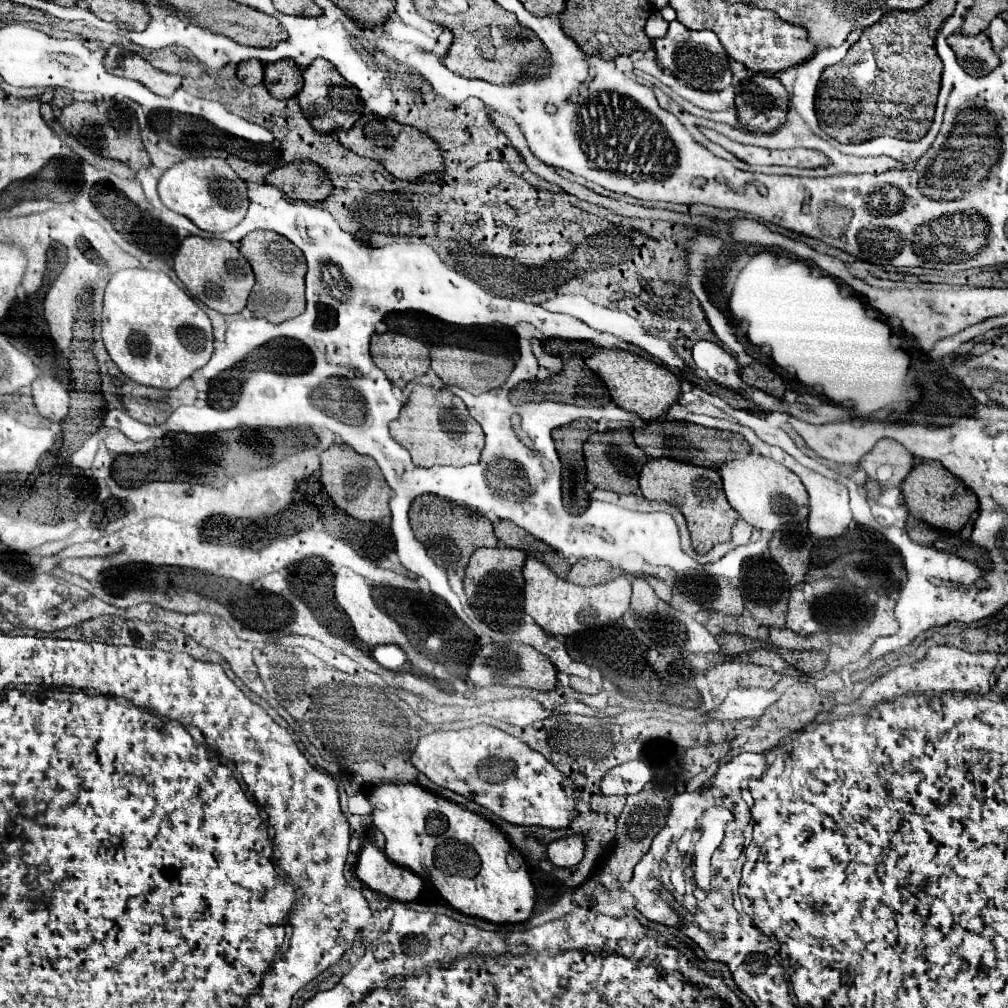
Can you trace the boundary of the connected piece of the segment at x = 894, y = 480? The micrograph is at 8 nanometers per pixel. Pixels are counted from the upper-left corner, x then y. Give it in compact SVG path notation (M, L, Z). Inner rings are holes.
M879 440L869 454L865 454L859 462L859 466L867 472L871 480L877 480L883 488L899 486L903 478L913 468L913 456L895 440ZM887 468L889 476L881 476L879 472Z

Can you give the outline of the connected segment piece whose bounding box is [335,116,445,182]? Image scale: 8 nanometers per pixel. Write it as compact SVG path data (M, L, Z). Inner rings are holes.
M363 116L349 132L337 130L335 134L347 150L351 150L359 156L367 156L367 158L373 158L373 160L381 162L385 166L385 170L399 180L417 182L425 174L439 174L441 176L445 172L445 162L443 162L441 150L437 150L439 146L433 142L433 138L425 132L419 132L413 126L399 124L391 118Z

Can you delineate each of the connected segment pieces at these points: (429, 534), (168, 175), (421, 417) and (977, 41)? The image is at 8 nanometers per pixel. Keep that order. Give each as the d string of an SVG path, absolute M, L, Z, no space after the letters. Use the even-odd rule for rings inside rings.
M431 494L417 496L409 510L411 528L415 538L425 546L427 554L441 568L465 568L471 554L481 546L497 546L493 524L485 516L477 516L461 506L453 506L447 500L439 500Z
M187 158L171 166L159 180L159 198L169 210L187 216L207 232L231 230L245 218L249 208L245 182L221 158Z
M417 384L409 396L409 402L401 408L399 418L393 420L389 428L391 436L403 448L409 450L413 464L423 468L435 464L449 464L449 466L477 464L485 444L485 434L481 426L471 418L465 402L445 388L437 390L431 386Z
M955 32L947 38L947 42L953 48L961 68L971 76L985 76L993 72L993 68L997 68L1001 62L987 34L965 36L961 32Z

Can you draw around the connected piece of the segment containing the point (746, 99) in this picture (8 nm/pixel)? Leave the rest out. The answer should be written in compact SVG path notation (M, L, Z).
M755 74L737 86L735 108L749 132L775 132L785 122L789 94L777 78Z

